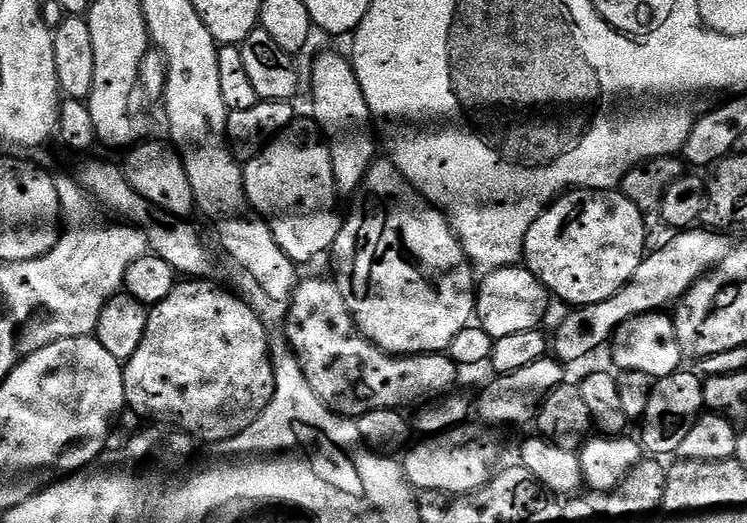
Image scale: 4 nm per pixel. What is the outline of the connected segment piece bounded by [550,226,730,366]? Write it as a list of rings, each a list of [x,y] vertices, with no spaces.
[[[700,226],[677,231],[673,236],[676,237],[666,241],[657,252],[649,251],[645,255],[630,282],[622,286],[618,294],[606,298],[606,302],[576,306],[569,311],[572,313],[557,326],[556,336],[554,332],[550,340],[555,359],[565,366],[576,364],[591,352],[598,351],[603,344],[605,347],[622,322],[630,322],[630,318],[638,318],[647,312],[671,309],[702,277],[718,267],[730,251],[727,235]]]

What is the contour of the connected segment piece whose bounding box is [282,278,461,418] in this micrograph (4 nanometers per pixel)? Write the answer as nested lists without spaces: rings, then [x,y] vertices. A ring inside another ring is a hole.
[[[301,279],[286,308],[282,325],[288,346],[310,382],[310,390],[339,416],[358,418],[370,410],[408,410],[411,404],[449,395],[461,369],[442,352],[420,352],[417,356],[394,356],[384,352],[358,330],[335,279]]]

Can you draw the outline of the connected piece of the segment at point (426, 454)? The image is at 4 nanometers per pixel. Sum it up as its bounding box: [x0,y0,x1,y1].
[402,422,496,498]

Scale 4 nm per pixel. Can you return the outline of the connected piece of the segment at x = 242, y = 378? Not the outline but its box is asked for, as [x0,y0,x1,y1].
[124,278,276,442]

